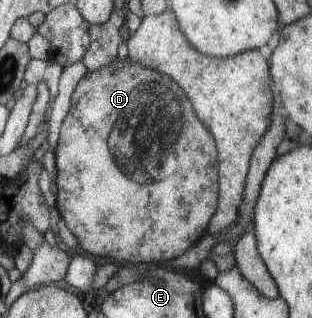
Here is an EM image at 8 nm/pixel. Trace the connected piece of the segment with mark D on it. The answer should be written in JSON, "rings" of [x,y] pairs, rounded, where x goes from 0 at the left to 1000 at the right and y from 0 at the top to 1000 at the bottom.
{"rings":[[[401,179],[401,192],[388,195],[369,182],[353,189],[337,208],[317,211],[301,223],[276,223],[260,239],[253,258],[240,267],[234,289],[224,302],[224,336],[205,365],[205,377],[196,387],[186,415],[186,443],[173,472],[173,519],[179,569],[173,572],[183,591],[176,654],[186,664],[189,682],[205,692],[208,711],[224,723],[228,736],[240,742],[240,755],[260,780],[263,792],[295,799],[311,814],[337,818],[356,811],[356,818],[381,818],[388,811],[388,830],[394,824],[545,824],[558,811],[580,805],[606,774],[631,764],[657,736],[660,717],[676,679],[692,657],[699,626],[699,528],[696,528],[696,475],[686,450],[683,425],[663,409],[663,399],[651,396],[651,387],[631,371],[631,362],[615,343],[615,327],[606,321],[593,292],[580,283],[580,274],[548,252],[535,236],[503,226],[503,217],[481,217],[462,211],[452,198],[433,198],[417,192],[413,179]]]}

